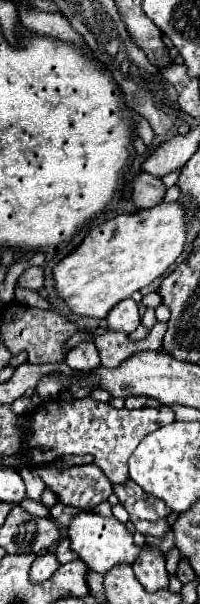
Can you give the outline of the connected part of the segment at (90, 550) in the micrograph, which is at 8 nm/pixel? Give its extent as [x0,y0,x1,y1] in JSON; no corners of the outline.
[66,511,140,573]

